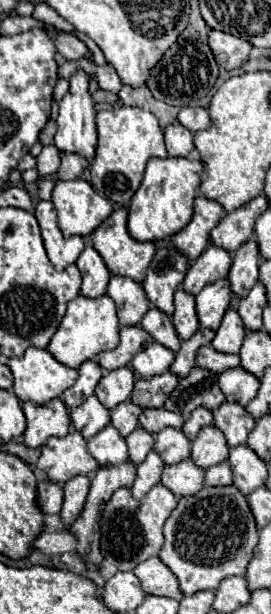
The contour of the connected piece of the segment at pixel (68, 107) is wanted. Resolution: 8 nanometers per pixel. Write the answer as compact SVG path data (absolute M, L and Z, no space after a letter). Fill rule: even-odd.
M76 72L76 74L70 78L70 90L68 90L68 94L60 100L60 114L58 114L58 118L56 118L58 130L56 130L56 134L54 134L54 146L56 146L58 150L62 150L62 152L80 154L82 158L88 160L88 166L90 166L92 160L94 160L96 140L98 140L94 116L96 116L96 110L94 110L92 96L88 94L88 76L86 76L84 72Z

